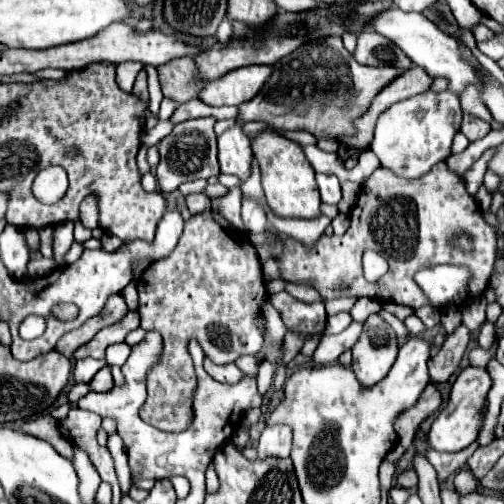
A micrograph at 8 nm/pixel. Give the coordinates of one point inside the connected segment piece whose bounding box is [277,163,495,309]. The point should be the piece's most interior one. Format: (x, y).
(411, 222)

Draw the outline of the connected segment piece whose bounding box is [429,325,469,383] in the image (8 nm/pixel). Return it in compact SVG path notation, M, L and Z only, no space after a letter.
M459 325L451 335L447 335L441 351L429 361L429 375L431 379L435 379L433 383L445 383L453 375L453 371L461 363L467 343L469 343L469 329L465 325Z

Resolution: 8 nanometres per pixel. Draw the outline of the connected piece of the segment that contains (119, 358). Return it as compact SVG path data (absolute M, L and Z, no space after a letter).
M127 343L111 345L111 347L107 347L107 357L105 357L105 361L107 361L109 365L117 365L117 367L121 367L121 365L127 361L129 353L131 353L131 347L129 347Z

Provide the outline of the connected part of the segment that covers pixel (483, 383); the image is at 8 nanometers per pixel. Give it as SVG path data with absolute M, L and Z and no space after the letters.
M469 365L457 375L457 379L451 385L447 403L443 405L443 409L439 411L437 419L433 421L429 429L429 443L433 445L433 449L453 453L453 451L461 451L469 447L477 439L477 433L481 429L481 411L485 411L487 393L491 385L493 385L493 379L485 367Z

